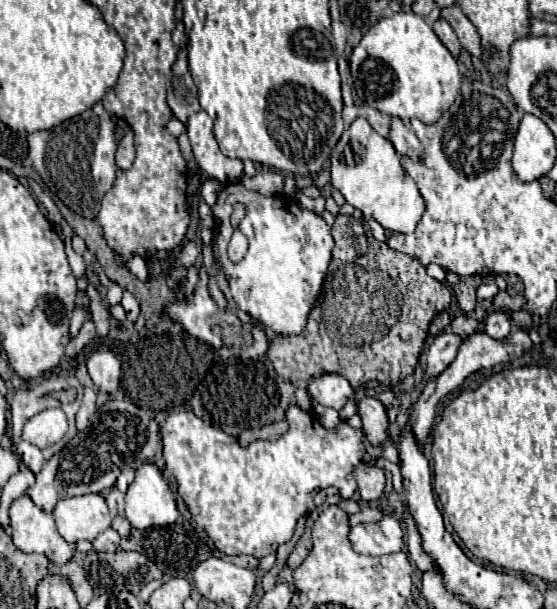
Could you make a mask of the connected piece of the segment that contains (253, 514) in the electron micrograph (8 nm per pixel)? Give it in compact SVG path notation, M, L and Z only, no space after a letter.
M288 407L286 419L290 423L290 431L284 433L278 441L272 441L272 471L264 467L264 455L260 455L260 447L264 447L264 441L256 441L250 447L240 447L234 437L202 423L202 419L192 411L172 413L160 429L166 469L178 481L178 495L192 513L192 519L206 531L214 547L228 555L244 553L264 557L268 553L274 553L282 543L292 539L298 517L314 509L312 493L316 489L336 487L340 497L344 499L350 499L356 491L354 467L360 463L366 451L362 443L362 431L352 429L346 421L342 421L334 431L328 431L312 413L302 411L300 407Z

